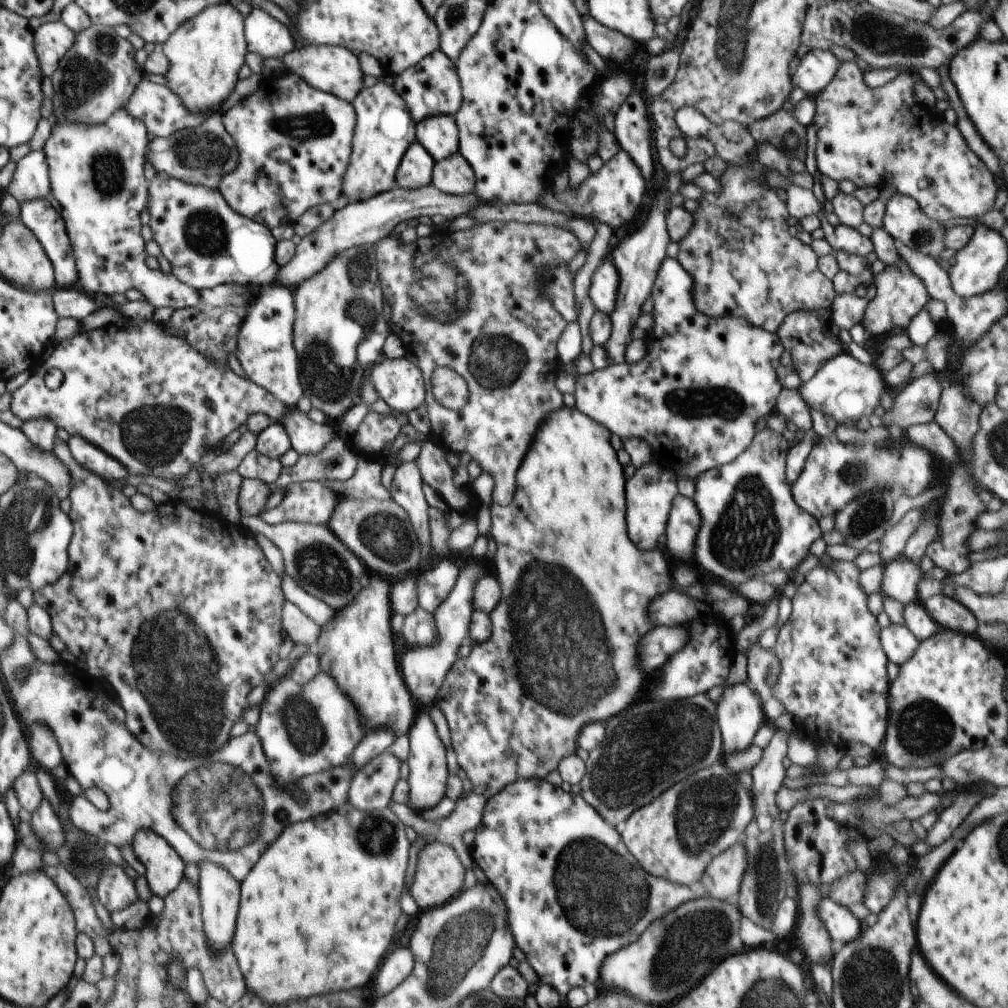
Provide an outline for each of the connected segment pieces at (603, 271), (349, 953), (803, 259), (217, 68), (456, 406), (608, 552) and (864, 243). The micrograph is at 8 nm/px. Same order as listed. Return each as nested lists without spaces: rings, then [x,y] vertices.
[[[606,257],[594,271],[591,278],[589,297],[594,304],[595,312],[610,316],[616,308],[620,275],[611,259]]]
[[[348,803],[326,816],[284,828],[262,854],[254,872],[241,882],[240,916],[232,950],[248,991],[270,1006],[284,1007],[296,998],[301,1001],[322,992],[352,990],[373,980],[402,914],[400,896],[411,846],[405,829],[389,806],[361,811]]]
[[[766,143],[756,145],[758,158],[744,166],[730,166],[720,178],[722,190],[700,196],[698,210],[692,213],[694,226],[680,240],[677,260],[680,266],[694,278],[694,306],[708,317],[740,317],[760,326],[770,334],[778,332],[786,316],[800,310],[817,312],[830,308],[835,293],[831,279],[818,270],[818,256],[810,245],[802,243],[789,233],[789,212],[786,206],[786,189],[770,188],[764,182],[766,170],[776,170],[791,176],[791,159],[776,146]]]
[[[233,3],[218,4],[202,10],[197,17],[186,21],[168,41],[161,45],[168,58],[169,68],[164,77],[166,86],[181,97],[186,110],[204,112],[218,106],[238,80],[238,70],[244,64],[245,15]]]
[[[435,368],[431,376],[431,386],[436,400],[446,409],[459,411],[470,402],[466,380],[451,368]]]
[[[564,405],[560,410],[546,414],[544,422],[538,426],[538,430],[534,434],[533,443],[528,454],[526,454],[526,458],[524,458],[524,462],[522,462],[522,466],[520,466],[520,470],[516,473],[516,494],[514,494],[512,504],[510,506],[491,507],[492,527],[490,532],[486,536],[479,536],[470,548],[472,558],[480,561],[485,558],[488,540],[492,538],[496,542],[497,552],[492,562],[496,566],[496,580],[501,586],[502,598],[489,614],[492,626],[490,638],[482,644],[473,644],[472,651],[467,658],[456,659],[450,672],[444,678],[434,705],[438,706],[448,722],[457,762],[472,783],[472,793],[482,794],[482,796],[490,798],[498,794],[500,790],[504,790],[504,786],[510,786],[520,779],[539,778],[544,780],[552,770],[558,768],[562,758],[576,753],[578,732],[584,724],[594,722],[594,720],[606,720],[606,718],[622,712],[638,696],[638,692],[642,688],[644,674],[642,674],[642,668],[638,666],[638,638],[642,634],[646,634],[648,630],[652,630],[652,624],[646,618],[646,606],[650,604],[652,598],[656,598],[658,594],[664,594],[670,588],[668,570],[672,570],[672,568],[668,568],[662,552],[654,549],[642,552],[626,536],[626,520],[624,520],[624,512],[626,512],[624,494],[626,492],[624,484],[626,484],[627,478],[623,466],[618,462],[616,451],[610,445],[610,437],[611,432],[606,426],[586,416],[586,414],[582,414],[575,406],[567,407]]]
[[[835,226],[830,234],[826,234],[826,240],[836,255],[841,252],[848,252],[848,254],[866,257],[874,252],[872,240],[862,235],[857,229],[848,226]]]

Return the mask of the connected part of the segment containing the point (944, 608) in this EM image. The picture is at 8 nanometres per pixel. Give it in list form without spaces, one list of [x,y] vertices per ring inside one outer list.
[[[933,595],[922,603],[941,629],[975,635],[980,622],[961,602],[946,595]]]

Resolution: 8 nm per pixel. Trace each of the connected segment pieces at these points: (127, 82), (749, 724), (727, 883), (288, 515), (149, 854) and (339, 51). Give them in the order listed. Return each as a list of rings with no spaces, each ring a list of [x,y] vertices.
[[[91,24],[84,32],[75,33],[71,53],[66,53],[58,69],[51,75],[54,92],[49,101],[49,111],[52,123],[105,125],[136,92],[142,69],[134,64],[134,48],[130,41],[120,38],[114,28]]]
[[[746,683],[724,686],[716,718],[721,730],[724,758],[725,754],[746,750],[756,732],[767,722],[758,695]]]
[[[741,840],[722,854],[714,856],[708,868],[704,870],[701,882],[707,890],[707,895],[720,900],[734,899],[739,894],[746,868],[746,844]]]
[[[298,482],[284,489],[283,502],[259,514],[268,524],[296,521],[326,525],[336,505],[344,500],[340,492],[326,487],[322,482]]]
[[[138,830],[133,838],[136,858],[145,866],[151,892],[162,899],[176,890],[184,878],[184,860],[174,847],[154,830]]]
[[[306,45],[301,49],[294,49],[284,54],[284,66],[290,72],[297,74],[316,90],[334,94],[338,98],[352,102],[361,93],[364,72],[354,53],[340,45]]]

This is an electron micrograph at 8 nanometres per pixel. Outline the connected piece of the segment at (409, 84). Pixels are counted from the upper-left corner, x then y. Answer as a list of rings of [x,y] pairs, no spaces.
[[[435,50],[417,65],[410,66],[402,74],[398,74],[393,87],[406,102],[406,108],[410,111],[410,116],[415,123],[433,116],[455,115],[462,104],[462,88],[456,64],[440,50]]]

